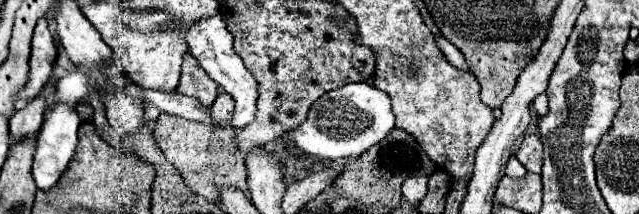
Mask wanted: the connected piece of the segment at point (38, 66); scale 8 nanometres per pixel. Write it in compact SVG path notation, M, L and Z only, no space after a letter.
M40 18L32 36L28 82L20 88L20 92L16 94L16 100L30 100L40 92L40 88L48 82L48 76L52 74L52 60L56 60L56 56L58 56L58 50L48 30L48 22Z

